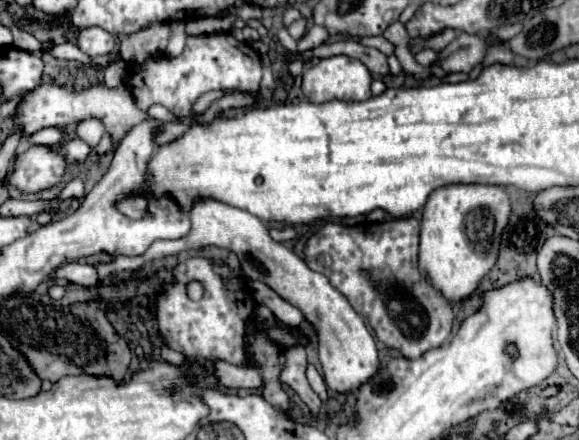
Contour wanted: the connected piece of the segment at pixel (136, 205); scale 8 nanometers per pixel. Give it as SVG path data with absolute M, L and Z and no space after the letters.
M137 192L134 195L120 201L117 208L131 219L139 219L147 213L149 199Z

